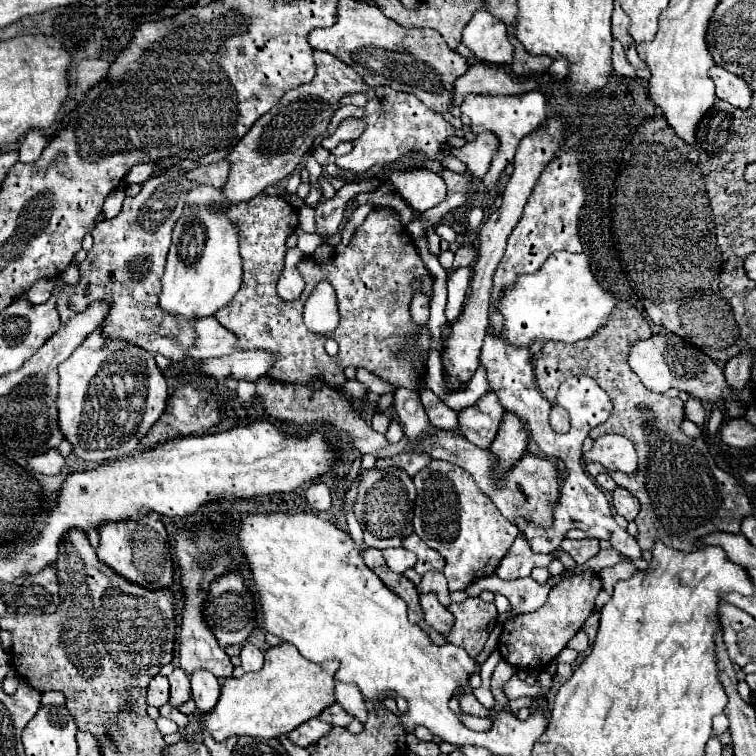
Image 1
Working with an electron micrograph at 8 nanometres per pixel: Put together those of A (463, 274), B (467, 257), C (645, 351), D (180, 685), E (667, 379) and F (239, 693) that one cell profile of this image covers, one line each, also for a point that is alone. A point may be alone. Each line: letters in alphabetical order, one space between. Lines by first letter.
A
B
C E
D
F

